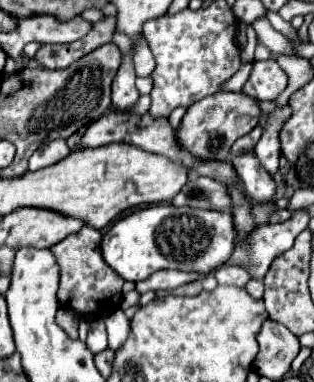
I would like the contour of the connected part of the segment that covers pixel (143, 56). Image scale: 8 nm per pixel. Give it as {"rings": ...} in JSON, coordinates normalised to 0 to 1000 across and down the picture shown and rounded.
{"rings":[[[449,102],[436,107],[436,123],[430,123],[430,186],[443,202],[475,202],[494,181],[494,160],[487,160],[487,144],[468,123],[468,107]]]}

